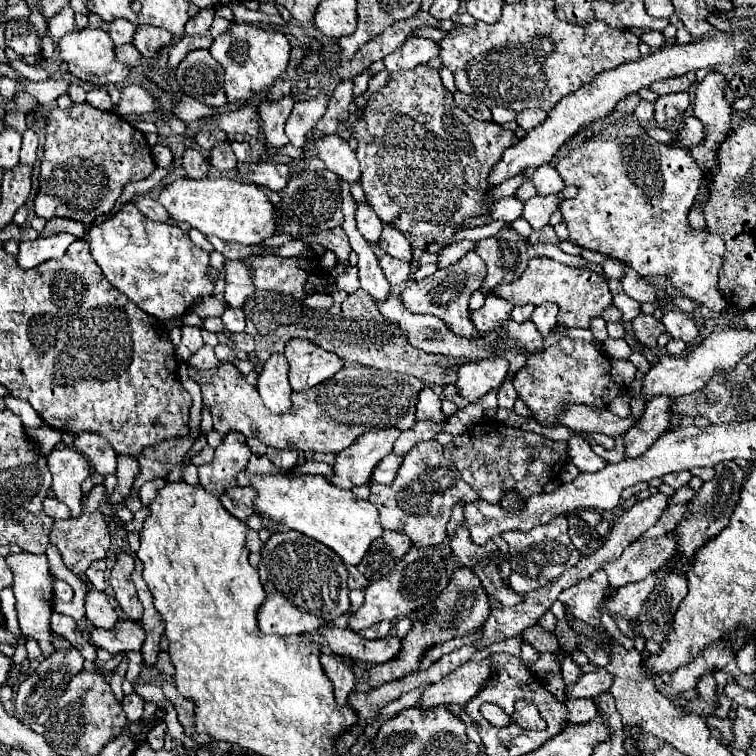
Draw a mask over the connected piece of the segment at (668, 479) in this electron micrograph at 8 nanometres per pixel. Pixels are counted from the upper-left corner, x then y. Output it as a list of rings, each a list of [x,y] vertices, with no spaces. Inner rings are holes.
[[[673,472],[673,474],[663,476],[663,482],[669,484],[671,488],[675,488],[675,490],[681,488],[681,486],[685,486],[689,480],[691,480],[691,474],[689,472]]]

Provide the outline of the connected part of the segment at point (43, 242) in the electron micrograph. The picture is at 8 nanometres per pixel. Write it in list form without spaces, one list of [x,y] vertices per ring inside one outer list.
[[[55,234],[49,238],[37,238],[37,240],[27,240],[19,244],[19,254],[15,256],[17,266],[21,270],[29,270],[39,266],[41,262],[47,262],[51,258],[59,258],[65,254],[67,246],[75,242],[77,238],[71,234]]]

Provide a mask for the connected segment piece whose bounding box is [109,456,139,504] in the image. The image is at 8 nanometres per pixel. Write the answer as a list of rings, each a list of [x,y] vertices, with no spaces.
[[[119,456],[117,458],[117,474],[115,474],[117,486],[115,486],[113,496],[109,500],[111,504],[121,504],[127,498],[137,474],[139,474],[139,464],[133,456]]]

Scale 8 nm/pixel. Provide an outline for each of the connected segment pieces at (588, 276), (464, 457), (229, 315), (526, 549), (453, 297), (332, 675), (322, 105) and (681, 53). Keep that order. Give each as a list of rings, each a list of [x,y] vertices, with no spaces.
[[[533,258],[527,266],[527,272],[523,272],[521,278],[509,284],[497,284],[491,290],[491,294],[511,302],[513,306],[521,306],[521,304],[541,306],[545,302],[553,302],[559,306],[557,322],[563,328],[589,328],[591,318],[601,316],[603,308],[611,304],[611,292],[607,288],[607,282],[601,276],[585,268],[571,268],[559,264],[551,258]]]
[[[497,420],[477,422],[463,434],[455,436],[453,442],[445,446],[445,456],[457,466],[463,480],[479,492],[479,498],[491,504],[499,504],[507,490],[515,490],[523,500],[541,494],[545,484],[557,478],[569,462],[567,442],[553,442],[535,432],[511,428]]]
[[[227,308],[221,318],[223,318],[223,322],[225,322],[225,328],[227,328],[231,334],[245,330],[245,314],[243,314],[241,308],[237,308],[237,310],[235,310],[235,308]]]
[[[560,515],[553,520],[553,524],[533,528],[531,532],[505,532],[503,540],[511,548],[511,576],[509,576],[509,586],[517,594],[527,594],[531,590],[537,590],[541,586],[547,586],[553,582],[557,576],[561,576],[565,570],[573,568],[581,560],[581,552],[573,546],[569,534],[567,534],[567,519]]]
[[[467,252],[463,258],[459,258],[455,264],[449,264],[441,270],[437,270],[435,274],[407,286],[401,294],[405,308],[409,308],[411,312],[419,312],[419,314],[433,314],[437,318],[441,318],[445,322],[445,326],[461,338],[467,340],[483,338],[477,330],[471,328],[471,318],[469,318],[469,298],[475,290],[481,290],[483,280],[485,280],[485,262],[475,254],[475,252]]]
[[[331,652],[321,654],[321,666],[323,666],[323,672],[327,674],[327,678],[333,682],[335,702],[343,706],[347,702],[347,696],[351,694],[351,690],[355,686],[353,670],[341,660],[341,656],[331,654]]]
[[[323,90],[311,100],[295,102],[295,108],[293,108],[293,112],[285,124],[285,134],[293,146],[299,146],[299,148],[303,146],[305,134],[313,128],[315,120],[319,120],[325,114],[331,96],[333,96],[333,92]]]
[[[717,32],[707,40],[697,40],[691,44],[667,44],[651,52],[649,56],[641,56],[635,62],[625,62],[613,70],[599,74],[593,82],[579,88],[579,92],[573,92],[571,96],[565,96],[563,100],[559,100],[559,104],[555,104],[555,108],[547,114],[545,122],[529,130],[521,140],[517,140],[511,148],[507,148],[501,160],[497,162],[497,166],[491,170],[491,176],[487,178],[489,184],[499,186],[507,178],[517,176],[527,168],[539,168],[541,164],[549,164],[551,158],[557,154],[557,150],[561,148],[561,144],[565,144],[571,136],[575,136],[583,124],[589,124],[595,118],[607,116],[623,96],[631,92],[639,92],[641,88],[649,86],[655,80],[683,76],[687,72],[697,72],[701,68],[709,68],[715,64],[749,62],[743,56],[743,48],[749,48],[753,42],[755,42],[755,36],[727,36],[725,32]]]

